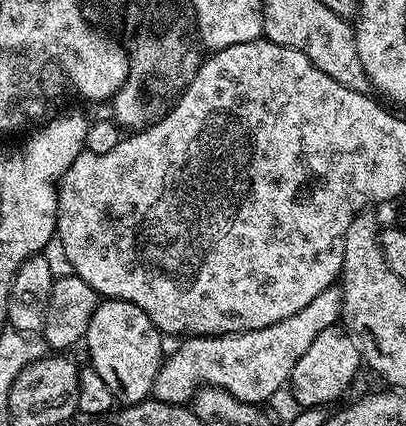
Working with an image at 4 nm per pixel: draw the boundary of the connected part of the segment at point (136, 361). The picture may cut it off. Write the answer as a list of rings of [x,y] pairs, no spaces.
[[[108,298],[100,301],[99,307],[93,312],[93,320],[89,320],[85,347],[91,357],[90,369],[105,380],[116,403],[130,404],[152,397],[155,377],[165,357],[163,342],[164,335],[159,333],[153,320],[149,320],[149,316],[137,308],[137,304],[120,298]]]

